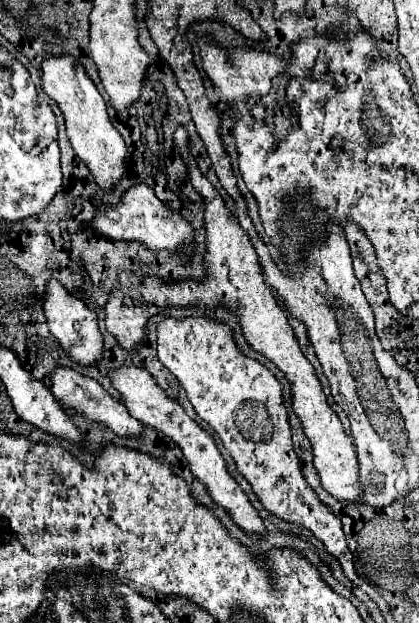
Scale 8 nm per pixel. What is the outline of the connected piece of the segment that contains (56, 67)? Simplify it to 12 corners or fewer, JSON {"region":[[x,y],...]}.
{"region":[[42,63],[42,91],[100,189],[124,173],[126,143],[82,63]]}

